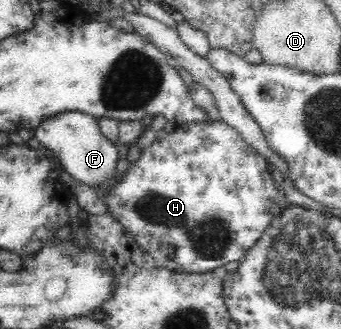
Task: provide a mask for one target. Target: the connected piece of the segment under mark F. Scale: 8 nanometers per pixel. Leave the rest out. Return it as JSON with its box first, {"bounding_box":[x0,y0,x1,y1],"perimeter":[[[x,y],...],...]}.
{"bounding_box":[34,112,119,195],"perimeter":[[[78,112],[59,114],[41,123],[34,131],[34,137],[41,143],[41,151],[51,150],[57,156],[59,164],[71,178],[102,195],[101,186],[117,172],[119,150],[115,143],[101,135],[97,121],[88,114]]]}

